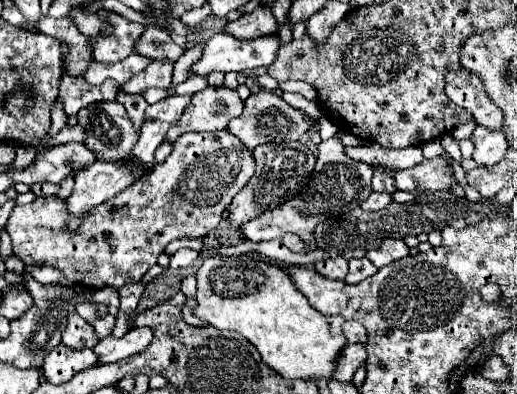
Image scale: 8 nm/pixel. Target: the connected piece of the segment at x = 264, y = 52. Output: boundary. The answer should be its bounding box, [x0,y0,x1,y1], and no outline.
[189,34,279,76]

